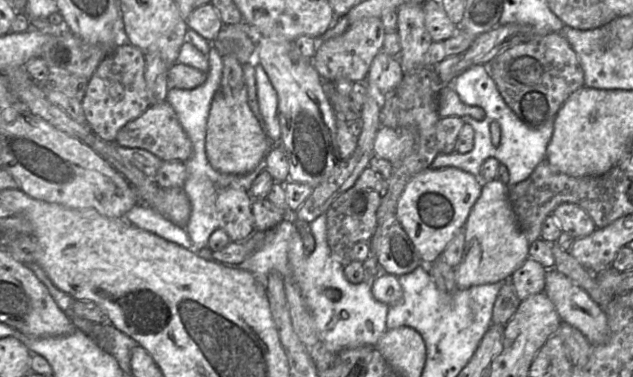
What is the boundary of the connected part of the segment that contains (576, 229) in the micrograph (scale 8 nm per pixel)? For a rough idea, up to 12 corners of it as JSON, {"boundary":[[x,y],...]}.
{"boundary":[[573,203],[558,205],[551,215],[574,239],[596,229],[588,213]]}

